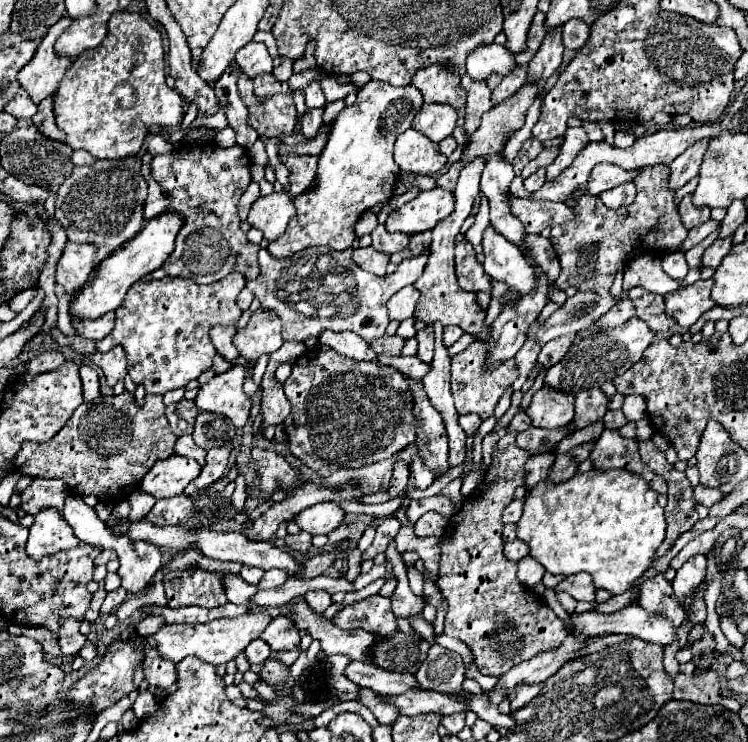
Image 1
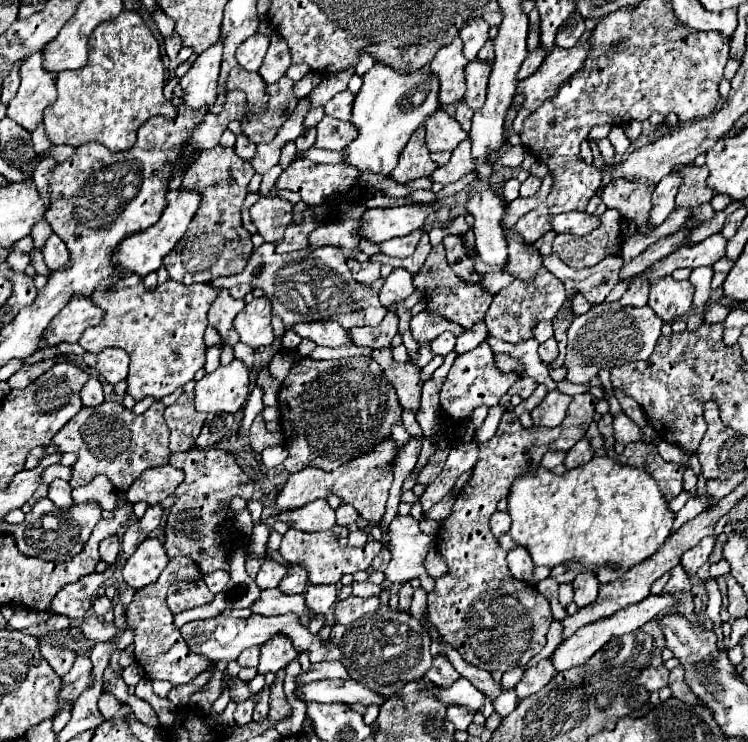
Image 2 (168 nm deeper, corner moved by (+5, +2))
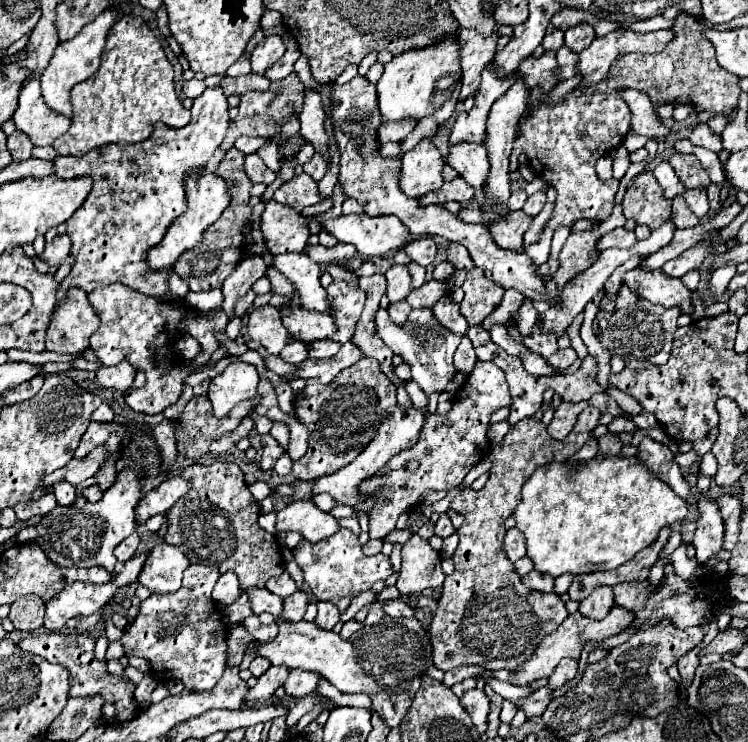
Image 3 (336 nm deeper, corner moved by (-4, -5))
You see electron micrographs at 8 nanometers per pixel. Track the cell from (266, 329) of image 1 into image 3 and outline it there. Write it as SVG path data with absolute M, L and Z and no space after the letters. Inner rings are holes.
M272 305L254 309L248 315L248 337L266 347L270 355L280 355L288 343L288 331L282 325L278 309Z

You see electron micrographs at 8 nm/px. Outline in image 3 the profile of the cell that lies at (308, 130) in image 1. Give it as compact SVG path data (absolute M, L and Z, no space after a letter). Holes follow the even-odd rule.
M314 153L314 157L312 157L308 163L304 163L304 171L306 171L312 179L320 181L320 179L324 177L324 173L326 173L326 159L324 159L324 155Z

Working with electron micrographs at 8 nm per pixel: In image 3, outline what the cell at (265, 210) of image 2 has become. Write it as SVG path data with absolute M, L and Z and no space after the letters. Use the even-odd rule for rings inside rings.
M272 199L266 203L262 213L262 235L272 255L288 251L302 253L310 237L310 229L308 221L298 211L292 211L292 207L280 205Z

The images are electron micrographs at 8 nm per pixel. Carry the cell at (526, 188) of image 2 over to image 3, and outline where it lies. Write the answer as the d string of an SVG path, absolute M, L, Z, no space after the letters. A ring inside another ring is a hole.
M538 191L538 193L534 193L534 195L530 195L530 197L526 199L526 205L522 207L522 211L524 211L526 215L538 215L538 213L542 211L544 203L546 203L546 193L544 193L544 191Z

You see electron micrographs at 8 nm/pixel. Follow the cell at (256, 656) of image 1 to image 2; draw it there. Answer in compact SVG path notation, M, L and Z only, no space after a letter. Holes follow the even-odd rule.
M249 648L249 650L245 650L239 658L237 658L237 662L239 662L239 666L257 666L257 662L259 662L259 648Z

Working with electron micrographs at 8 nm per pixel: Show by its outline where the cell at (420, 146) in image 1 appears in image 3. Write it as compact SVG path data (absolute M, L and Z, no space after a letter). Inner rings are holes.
M422 139L412 151L402 155L400 187L408 197L422 197L428 191L442 187L444 157L432 139Z

